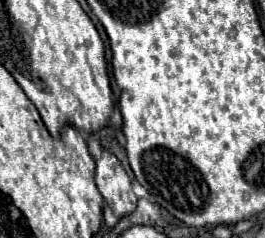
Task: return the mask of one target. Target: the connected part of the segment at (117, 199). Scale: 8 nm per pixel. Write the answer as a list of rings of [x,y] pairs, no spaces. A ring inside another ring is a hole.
[[[102,152],[96,160],[96,186],[116,218],[124,218],[136,210],[138,198],[122,164],[110,152]]]

